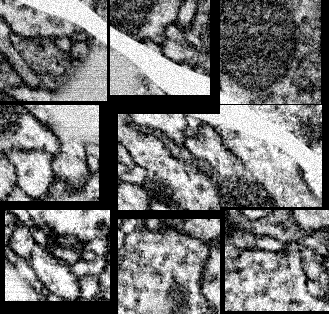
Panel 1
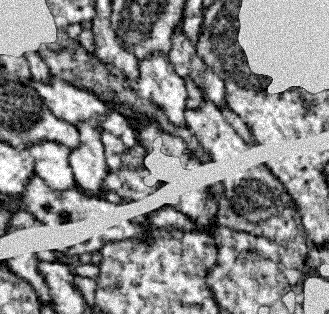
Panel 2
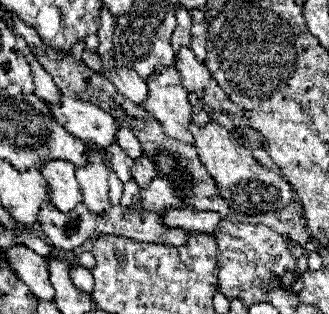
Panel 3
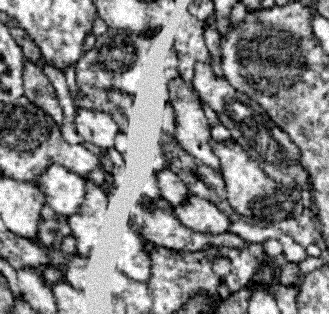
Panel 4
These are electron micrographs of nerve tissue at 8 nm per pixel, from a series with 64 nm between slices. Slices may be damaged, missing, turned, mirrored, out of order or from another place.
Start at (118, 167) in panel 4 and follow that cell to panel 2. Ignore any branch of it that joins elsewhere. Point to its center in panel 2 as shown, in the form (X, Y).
(115, 147)

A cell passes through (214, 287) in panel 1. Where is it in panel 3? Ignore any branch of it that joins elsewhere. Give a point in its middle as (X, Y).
(254, 263)

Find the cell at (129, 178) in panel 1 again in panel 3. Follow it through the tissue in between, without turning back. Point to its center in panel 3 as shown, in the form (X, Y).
(145, 172)

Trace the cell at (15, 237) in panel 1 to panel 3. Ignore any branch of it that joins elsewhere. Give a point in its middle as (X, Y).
(29, 266)

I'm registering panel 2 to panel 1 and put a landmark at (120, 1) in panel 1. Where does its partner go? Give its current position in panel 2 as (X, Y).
(125, 6)

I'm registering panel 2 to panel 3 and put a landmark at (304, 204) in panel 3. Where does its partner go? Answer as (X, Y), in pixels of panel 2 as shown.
(305, 209)

